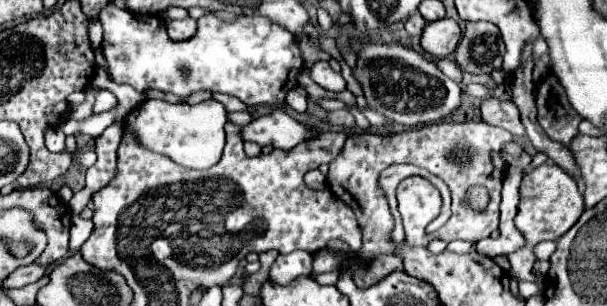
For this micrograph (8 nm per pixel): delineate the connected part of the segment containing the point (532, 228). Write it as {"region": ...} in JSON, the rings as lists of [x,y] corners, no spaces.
{"region":[[[539,165],[537,169],[533,169],[531,173],[527,173],[521,181],[519,187],[519,213],[515,217],[515,227],[523,233],[525,237],[525,247],[517,249],[515,253],[509,253],[507,259],[511,263],[511,275],[517,277],[519,281],[535,281],[535,283],[543,283],[541,277],[531,279],[531,269],[533,263],[537,261],[533,247],[541,241],[557,241],[561,235],[565,235],[581,217],[583,213],[583,195],[577,189],[575,179],[565,173],[559,165]]]}

